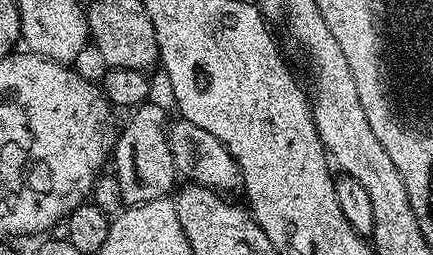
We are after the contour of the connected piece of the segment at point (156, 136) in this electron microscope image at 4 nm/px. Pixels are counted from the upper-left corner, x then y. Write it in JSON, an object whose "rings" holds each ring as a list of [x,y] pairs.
{"rings":[[[145,101],[131,112],[132,120],[119,128],[116,146],[110,151],[111,166],[116,166],[114,174],[118,185],[122,185],[122,201],[129,207],[171,196],[177,186],[178,172],[170,153],[164,111],[152,102]]]}

